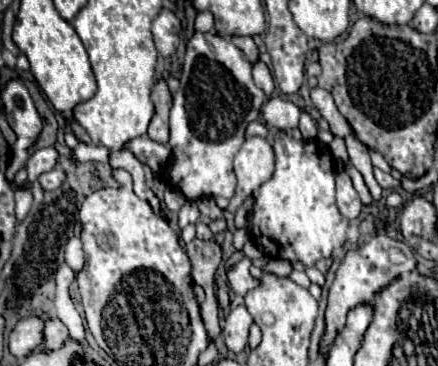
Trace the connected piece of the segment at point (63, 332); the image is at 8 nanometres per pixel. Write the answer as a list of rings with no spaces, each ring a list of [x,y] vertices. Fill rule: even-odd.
[[[50,318],[50,320],[46,320],[44,336],[46,336],[46,348],[54,350],[54,348],[60,348],[62,342],[68,338],[68,330],[58,318]]]

